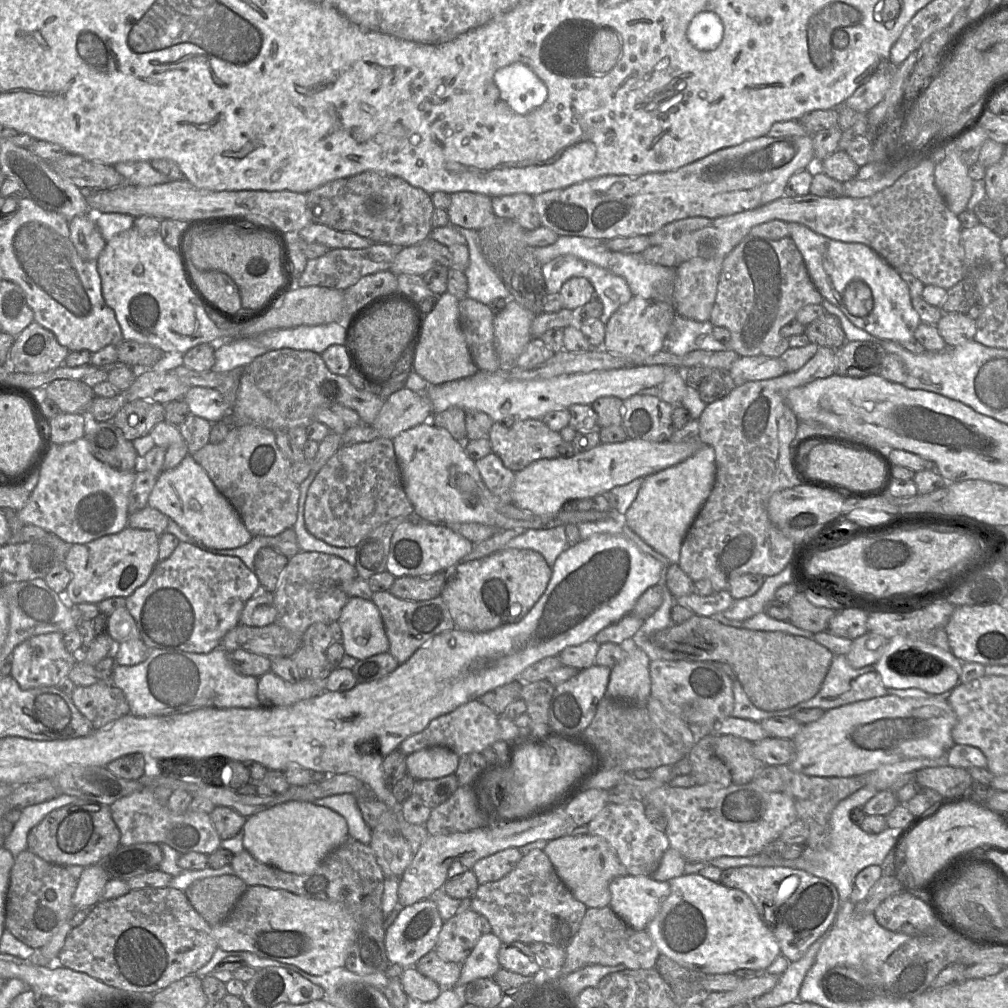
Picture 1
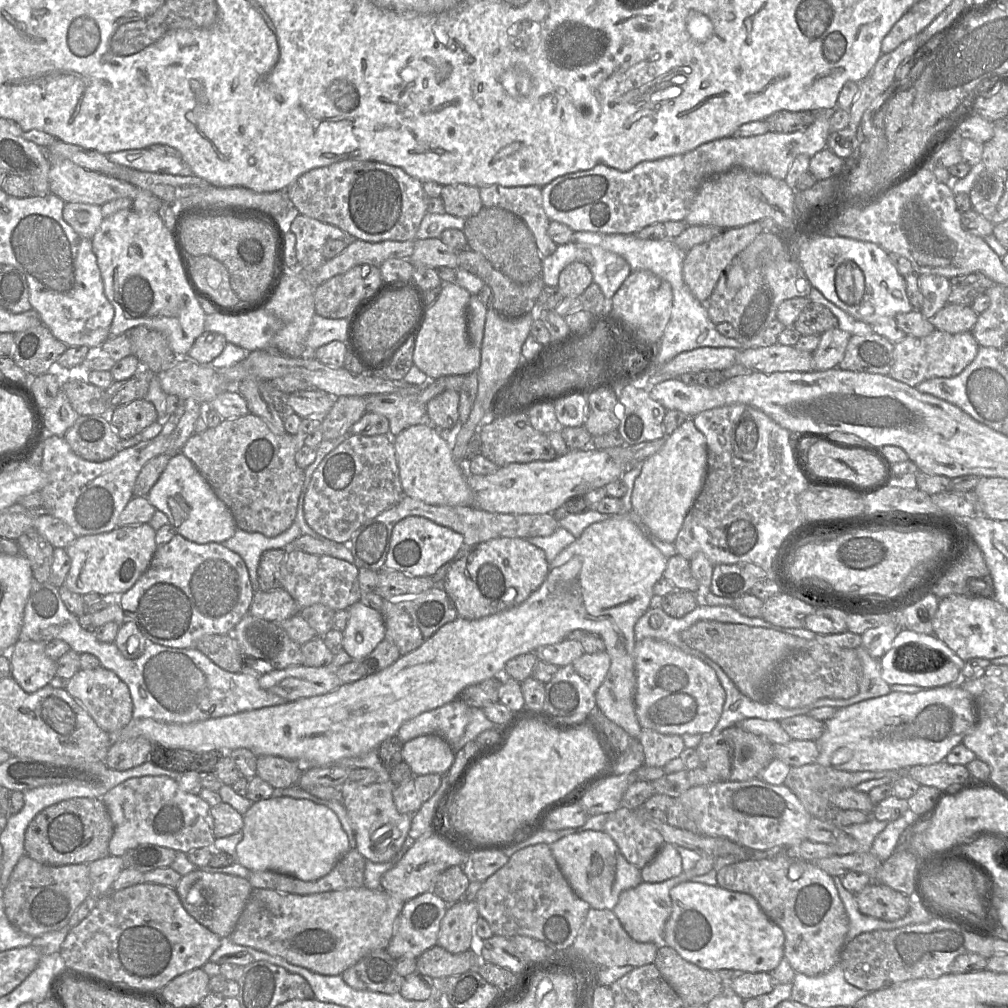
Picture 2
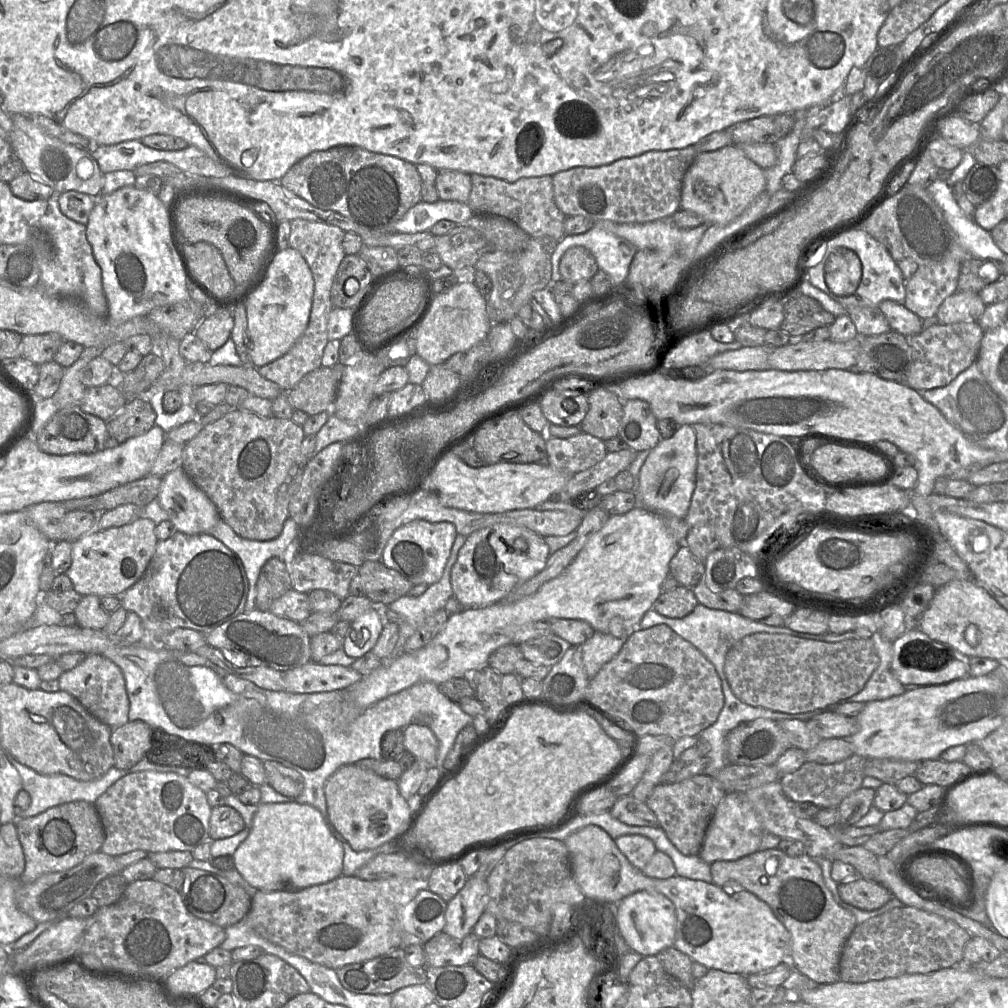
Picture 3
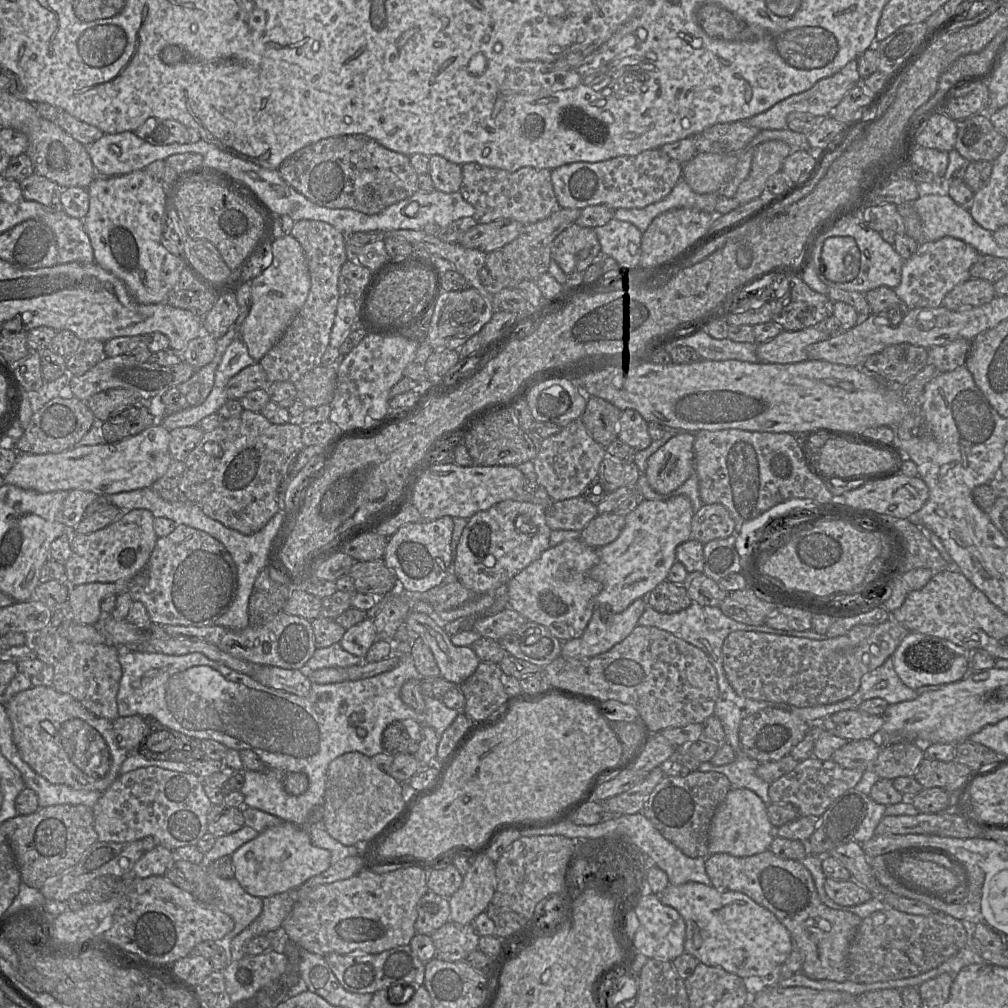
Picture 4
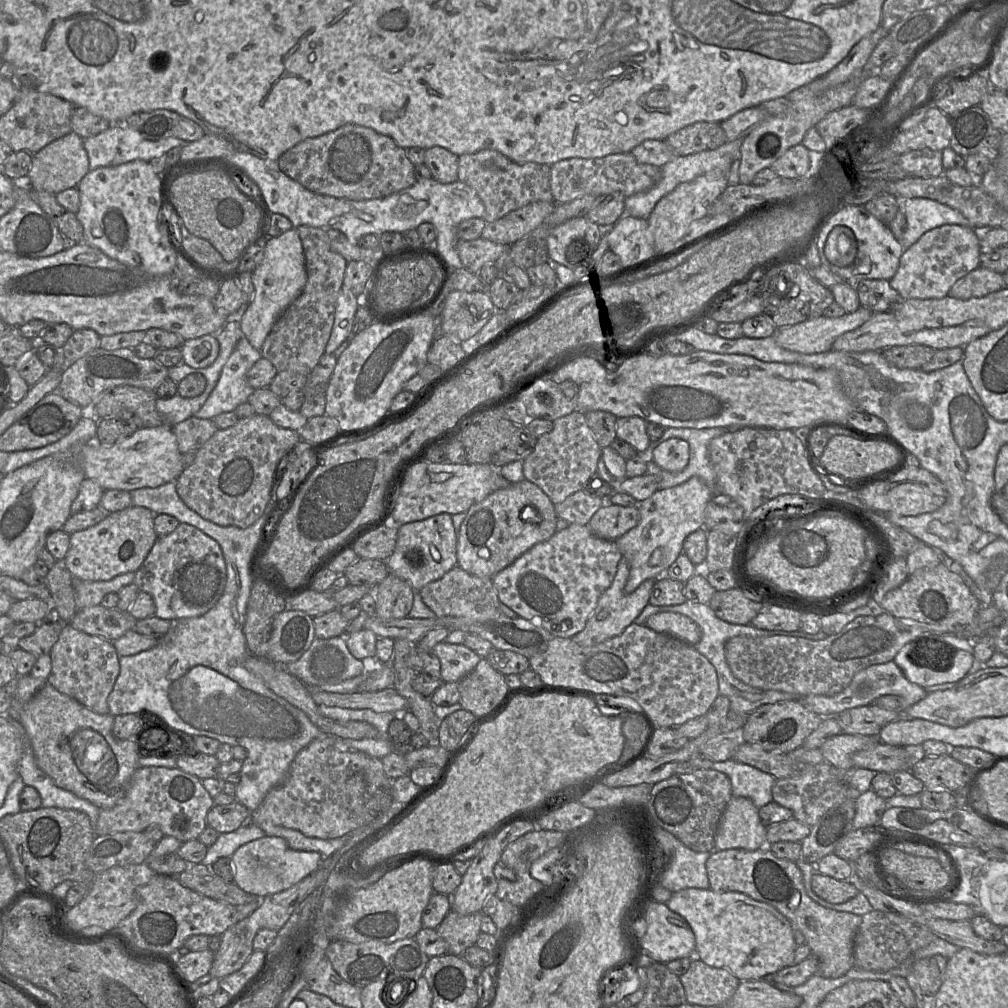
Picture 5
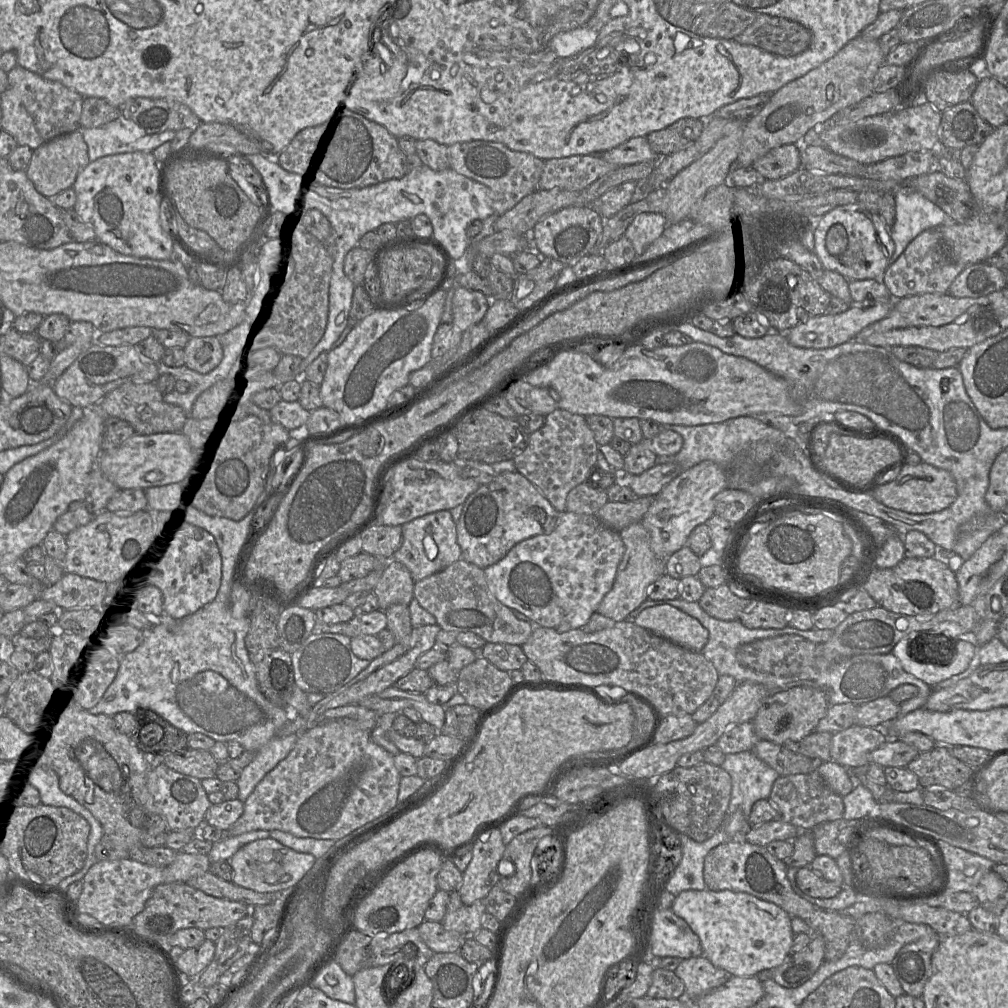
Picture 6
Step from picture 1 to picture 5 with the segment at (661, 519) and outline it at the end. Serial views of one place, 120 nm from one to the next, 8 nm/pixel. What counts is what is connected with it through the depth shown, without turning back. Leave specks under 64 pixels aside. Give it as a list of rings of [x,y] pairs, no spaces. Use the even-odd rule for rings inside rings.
[[[670,438],[653,450],[653,461],[663,470],[677,473],[686,468],[689,462],[689,443],[679,438]]]

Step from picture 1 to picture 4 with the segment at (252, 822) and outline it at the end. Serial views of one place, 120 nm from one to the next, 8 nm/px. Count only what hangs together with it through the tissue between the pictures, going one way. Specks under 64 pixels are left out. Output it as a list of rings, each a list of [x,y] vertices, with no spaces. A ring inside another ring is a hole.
[[[282,822],[260,832],[236,849],[231,858],[234,878],[246,892],[261,898],[298,887],[331,865],[330,852],[313,845],[307,831],[290,822]]]

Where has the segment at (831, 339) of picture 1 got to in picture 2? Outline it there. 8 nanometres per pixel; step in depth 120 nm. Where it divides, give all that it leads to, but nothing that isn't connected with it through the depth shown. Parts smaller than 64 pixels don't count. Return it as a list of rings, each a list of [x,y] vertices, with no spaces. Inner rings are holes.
[[[810,301],[802,310],[792,328],[802,336],[819,335],[838,327],[836,316],[825,306]]]

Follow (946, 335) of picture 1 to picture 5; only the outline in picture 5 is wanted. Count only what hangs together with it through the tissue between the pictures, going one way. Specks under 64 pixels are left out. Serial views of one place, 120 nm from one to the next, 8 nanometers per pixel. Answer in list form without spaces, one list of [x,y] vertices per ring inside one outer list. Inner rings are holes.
[[[978,267],[957,280],[949,290],[948,296],[960,300],[981,298],[1004,287],[1002,274]]]

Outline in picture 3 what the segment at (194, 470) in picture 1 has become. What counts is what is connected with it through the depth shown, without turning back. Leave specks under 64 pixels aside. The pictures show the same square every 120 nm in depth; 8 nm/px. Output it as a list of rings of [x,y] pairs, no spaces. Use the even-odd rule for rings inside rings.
[[[182,467],[162,477],[157,499],[176,530],[187,535],[210,534],[221,519],[214,503],[190,480]]]

